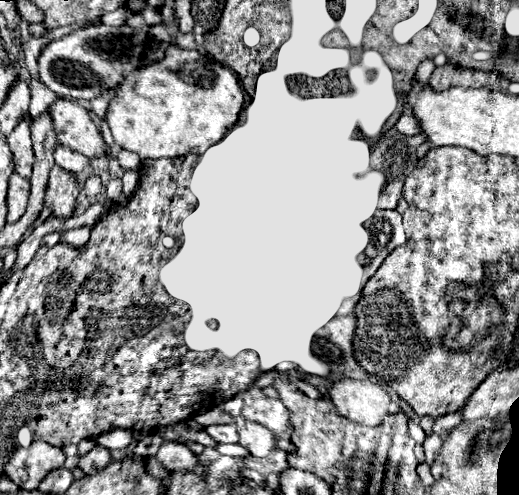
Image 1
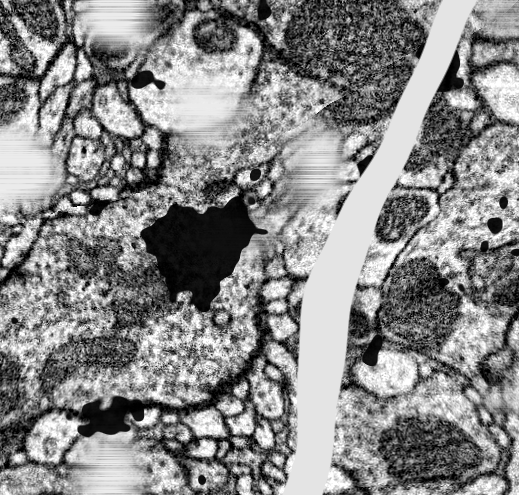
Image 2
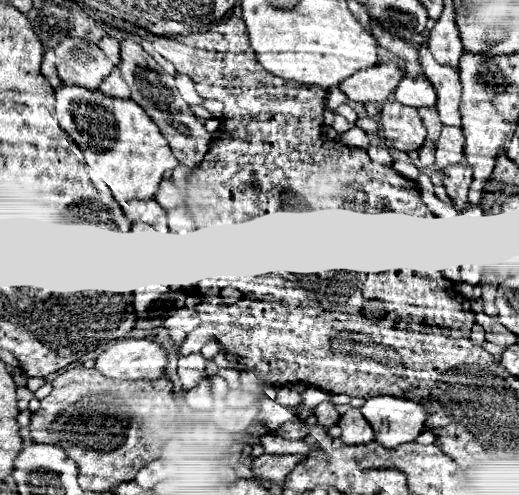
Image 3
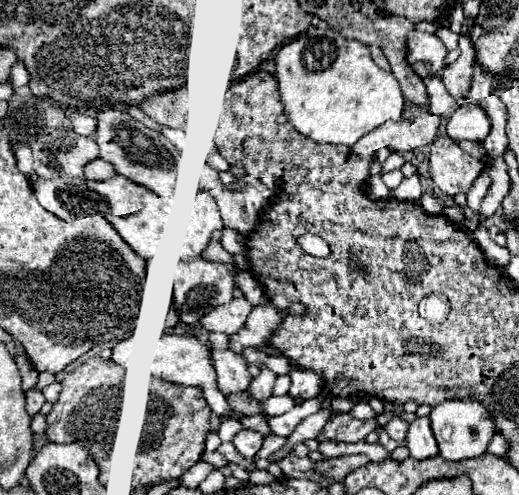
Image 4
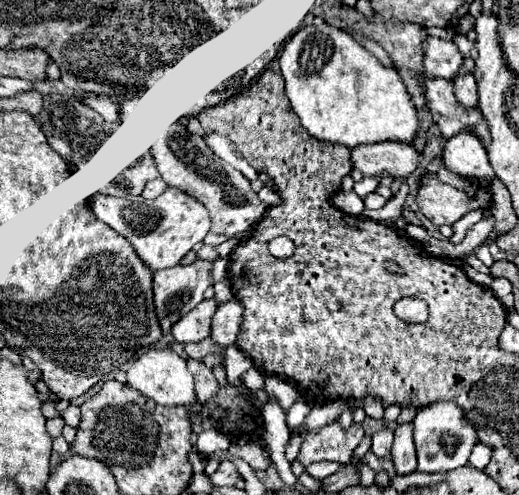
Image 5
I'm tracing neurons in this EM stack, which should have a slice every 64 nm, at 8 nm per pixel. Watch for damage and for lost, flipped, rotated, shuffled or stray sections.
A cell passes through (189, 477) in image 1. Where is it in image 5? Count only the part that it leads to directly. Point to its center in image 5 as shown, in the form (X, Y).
(338, 482)

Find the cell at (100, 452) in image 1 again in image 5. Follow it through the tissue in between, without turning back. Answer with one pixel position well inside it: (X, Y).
(381, 442)

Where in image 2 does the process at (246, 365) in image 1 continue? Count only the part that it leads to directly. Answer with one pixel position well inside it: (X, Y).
(122, 307)

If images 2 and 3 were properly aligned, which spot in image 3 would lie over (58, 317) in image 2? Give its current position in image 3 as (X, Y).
(409, 329)

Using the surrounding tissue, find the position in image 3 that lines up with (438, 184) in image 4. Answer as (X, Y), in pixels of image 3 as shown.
(387, 140)

